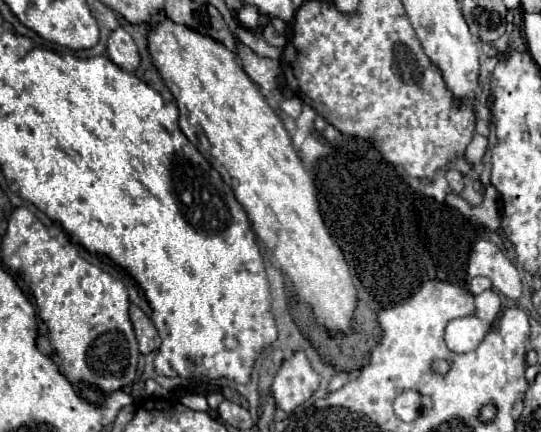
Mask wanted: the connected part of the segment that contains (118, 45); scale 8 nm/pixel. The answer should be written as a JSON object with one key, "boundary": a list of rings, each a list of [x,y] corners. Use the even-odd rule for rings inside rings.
{"boundary":[[[124,28],[114,30],[108,38],[108,56],[116,66],[120,66],[126,72],[134,72],[140,66],[138,48]]]}

